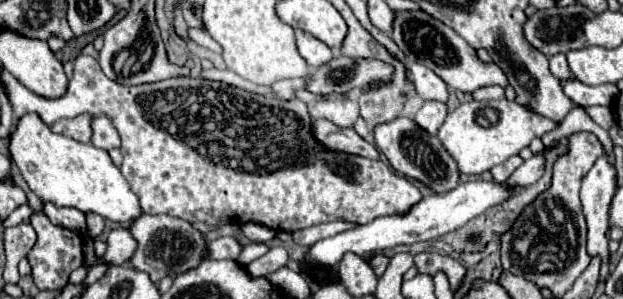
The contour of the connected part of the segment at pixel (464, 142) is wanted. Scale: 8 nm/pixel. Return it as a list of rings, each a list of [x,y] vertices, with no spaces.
[[[507,98],[489,100],[489,108],[497,110],[497,124],[491,124],[485,128],[485,126],[477,124],[477,114],[481,112],[481,108],[483,108],[483,104],[475,102],[475,100],[461,104],[455,112],[447,114],[447,118],[437,134],[439,140],[443,142],[443,146],[447,148],[447,152],[455,158],[459,172],[463,172],[463,174],[479,176],[479,174],[491,170],[493,166],[505,162],[507,158],[519,154],[523,148],[527,148],[531,144],[533,138],[539,138],[545,132],[555,128],[555,122],[551,122],[549,118],[533,114],[523,106],[509,102]]]

